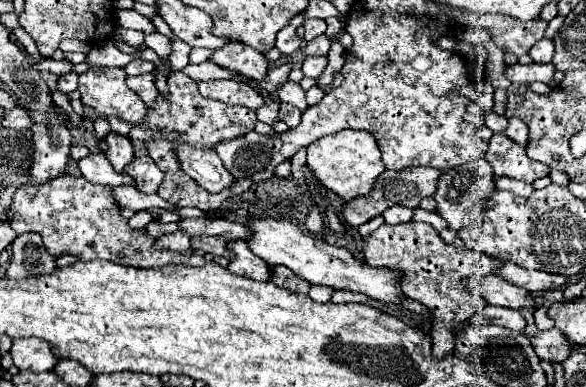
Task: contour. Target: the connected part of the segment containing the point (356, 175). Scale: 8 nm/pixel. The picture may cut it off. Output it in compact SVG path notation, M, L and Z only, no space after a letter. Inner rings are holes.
M344 129L344 131L326 135L314 143L310 143L306 163L314 171L318 181L328 191L336 193L342 201L350 201L354 197L368 195L372 191L376 177L384 171L382 153L380 153L374 137L370 139L370 135L366 131L354 131L354 129Z

